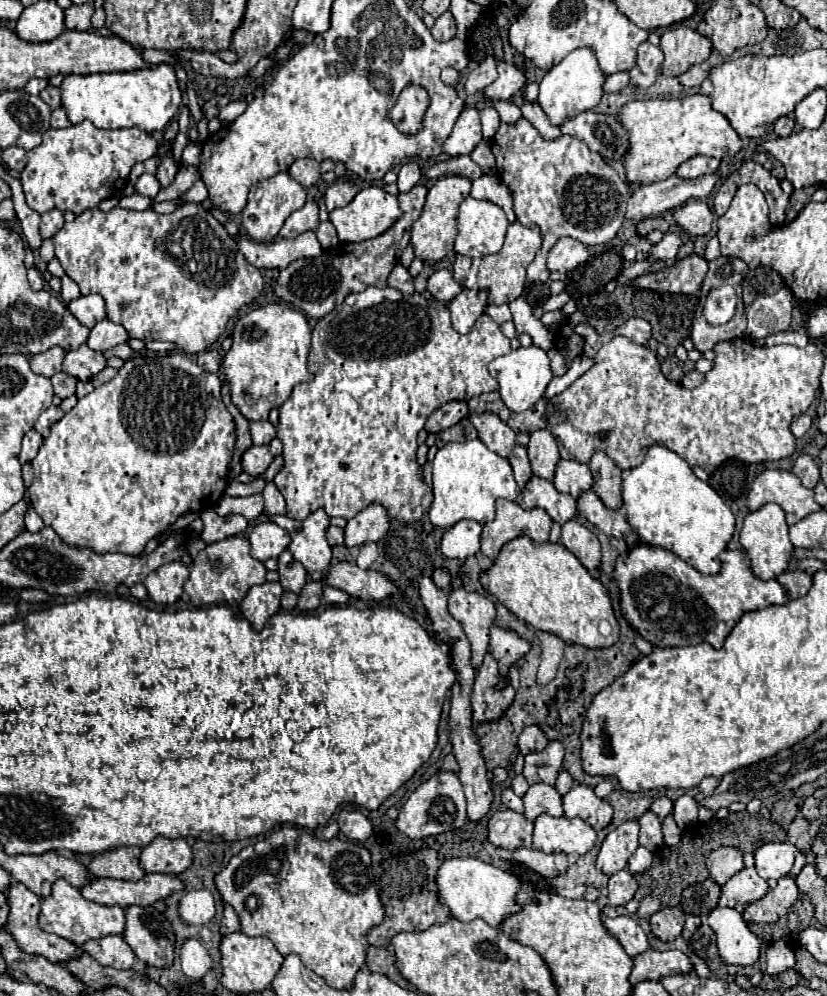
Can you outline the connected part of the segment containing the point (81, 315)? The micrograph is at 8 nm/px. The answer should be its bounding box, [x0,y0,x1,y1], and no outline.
[69,294,107,328]

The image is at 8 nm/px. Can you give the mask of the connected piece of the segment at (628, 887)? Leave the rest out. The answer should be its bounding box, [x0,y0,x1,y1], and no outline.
[607,870,637,906]

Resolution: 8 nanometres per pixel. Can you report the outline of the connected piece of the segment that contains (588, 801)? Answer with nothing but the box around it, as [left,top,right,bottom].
[563,784,613,830]

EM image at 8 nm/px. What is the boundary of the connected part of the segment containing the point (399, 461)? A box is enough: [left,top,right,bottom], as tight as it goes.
[275,286,511,524]

